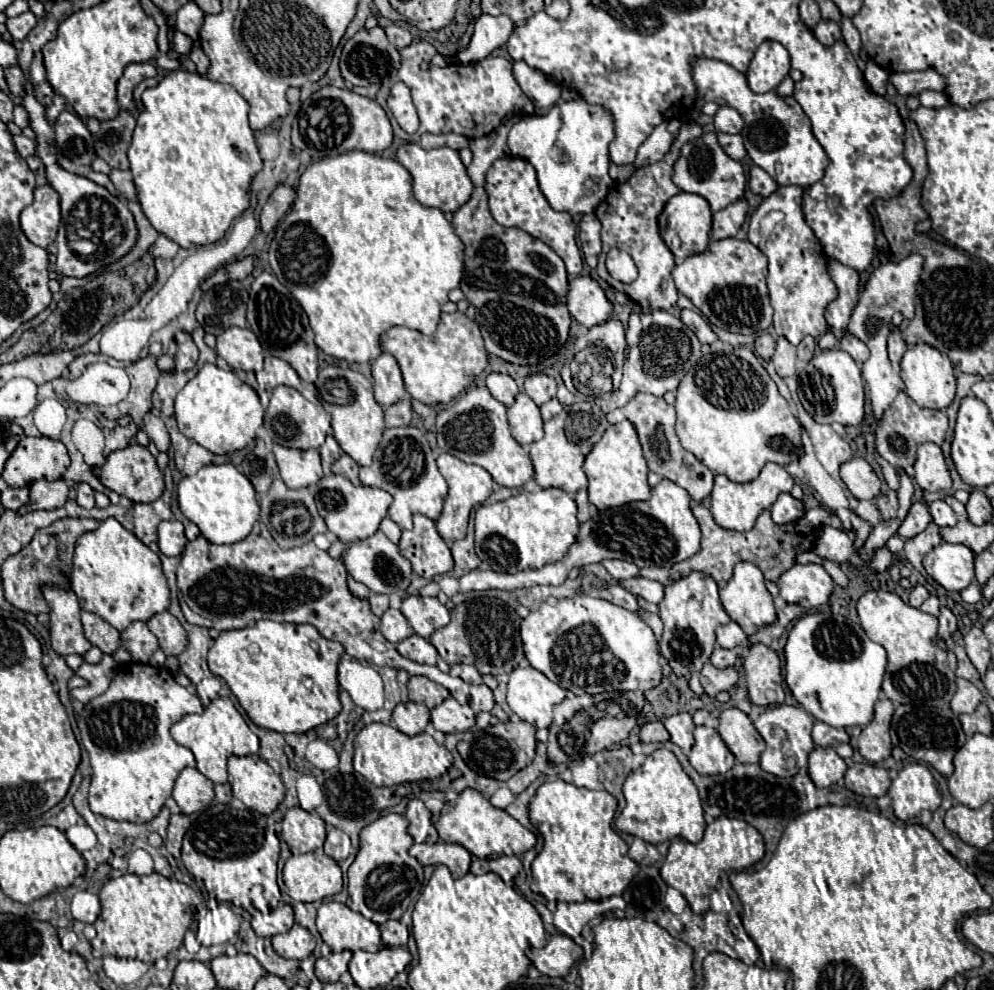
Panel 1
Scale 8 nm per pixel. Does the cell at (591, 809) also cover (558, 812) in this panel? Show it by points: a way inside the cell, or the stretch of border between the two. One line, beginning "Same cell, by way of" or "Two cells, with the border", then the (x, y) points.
Same cell, by way of (573, 807)

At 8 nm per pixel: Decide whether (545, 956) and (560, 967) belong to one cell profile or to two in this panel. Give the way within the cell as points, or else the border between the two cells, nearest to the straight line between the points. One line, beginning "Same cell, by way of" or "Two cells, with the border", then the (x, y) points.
Same cell, by way of (553, 962)

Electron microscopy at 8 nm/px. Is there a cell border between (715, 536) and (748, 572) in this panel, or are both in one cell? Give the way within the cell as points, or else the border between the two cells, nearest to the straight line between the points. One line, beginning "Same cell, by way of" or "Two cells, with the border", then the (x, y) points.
Two cells, with the border (719, 589), (725, 587), (732, 579), (735, 565), (741, 561), (755, 563), (757, 567), (761, 568), (766, 580)

